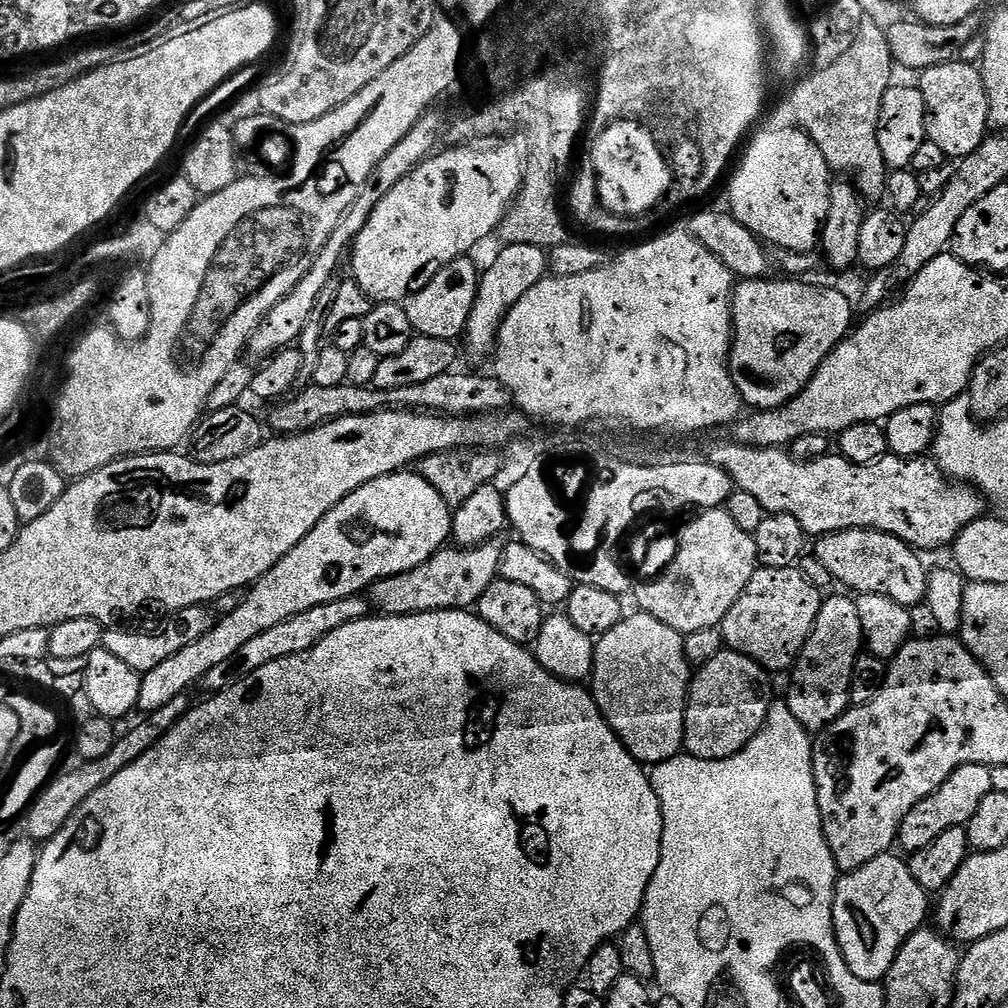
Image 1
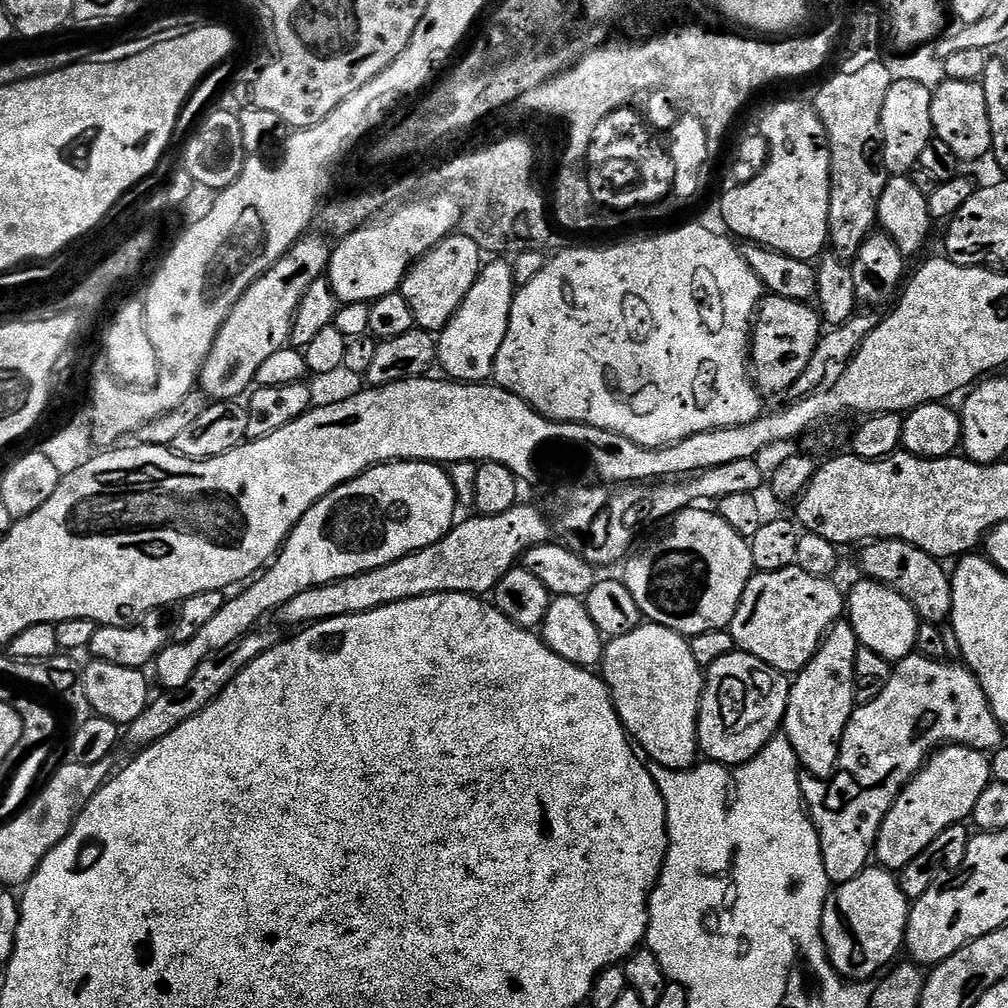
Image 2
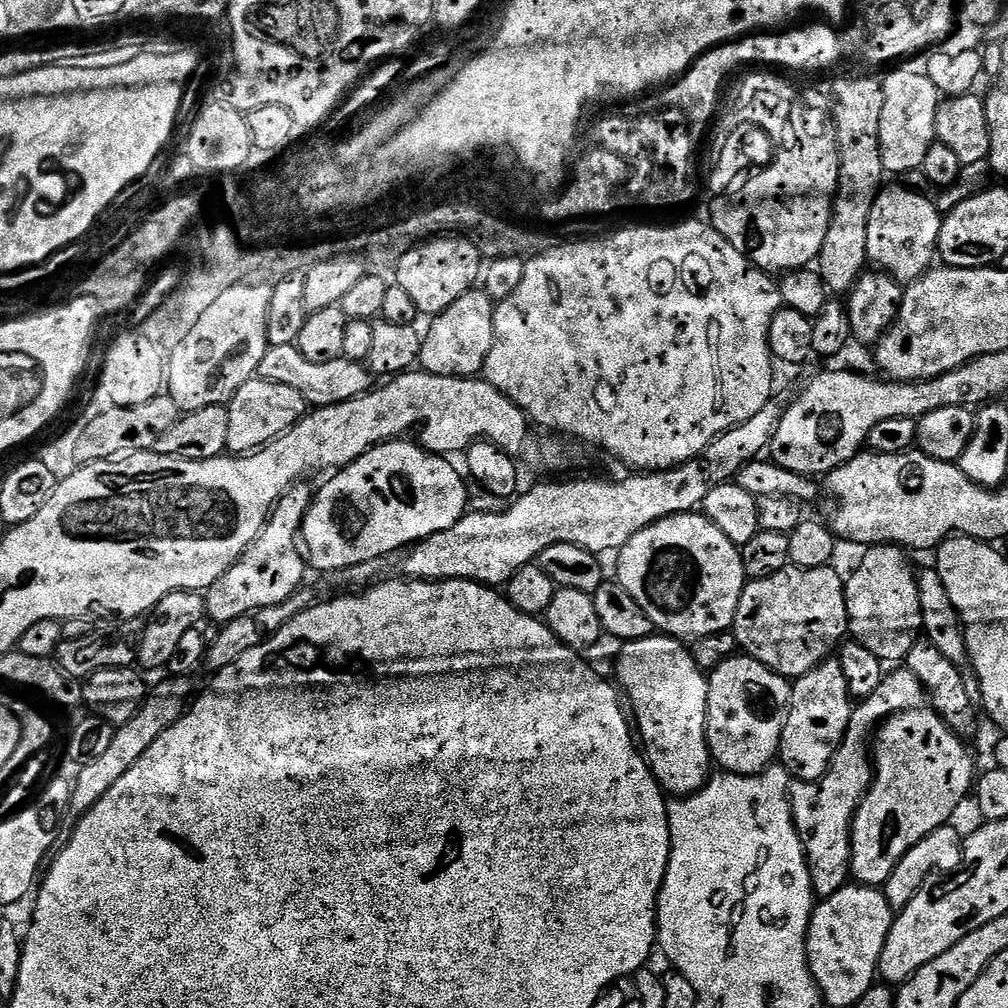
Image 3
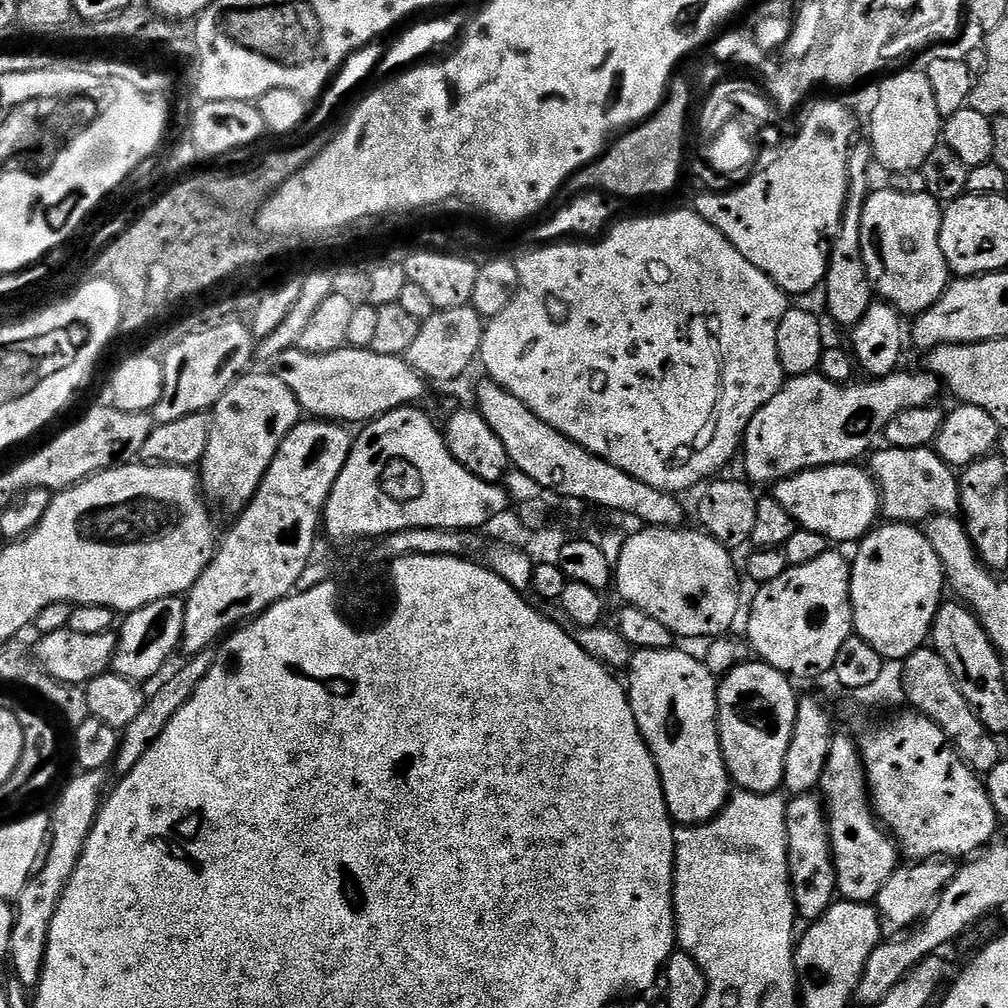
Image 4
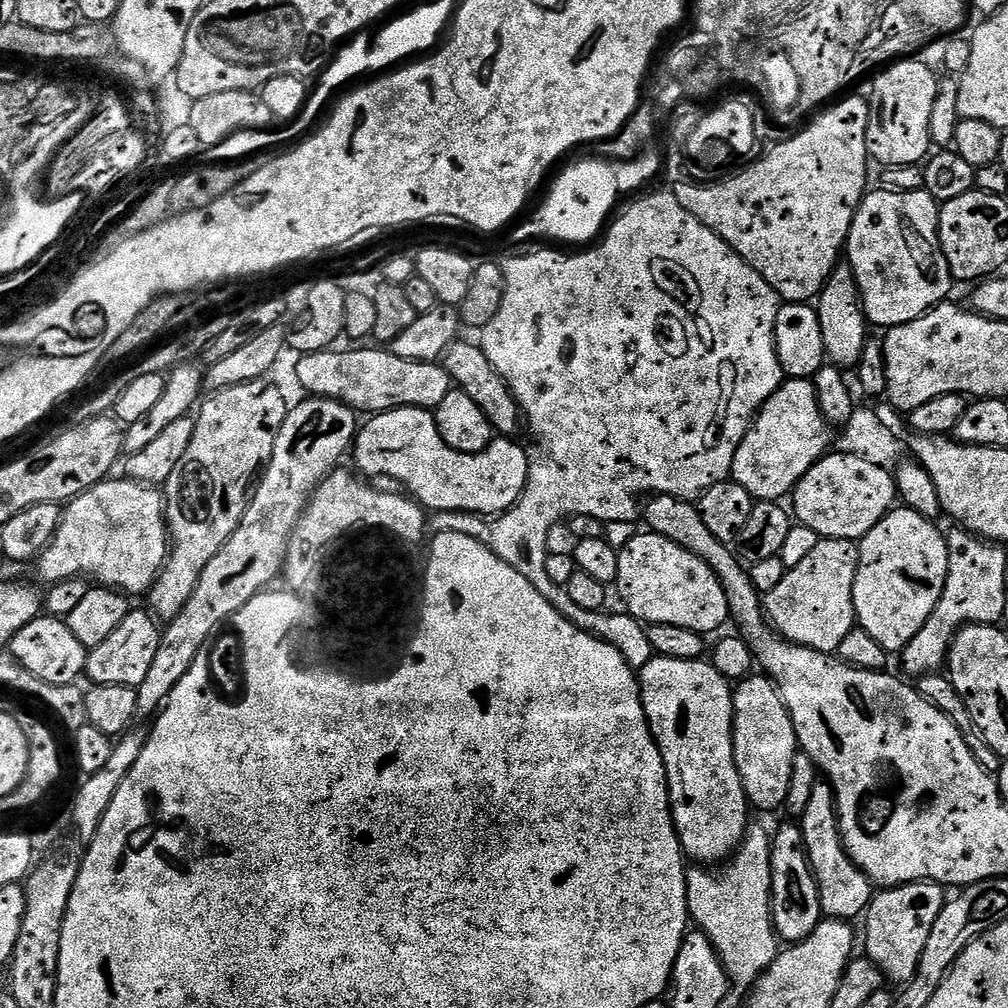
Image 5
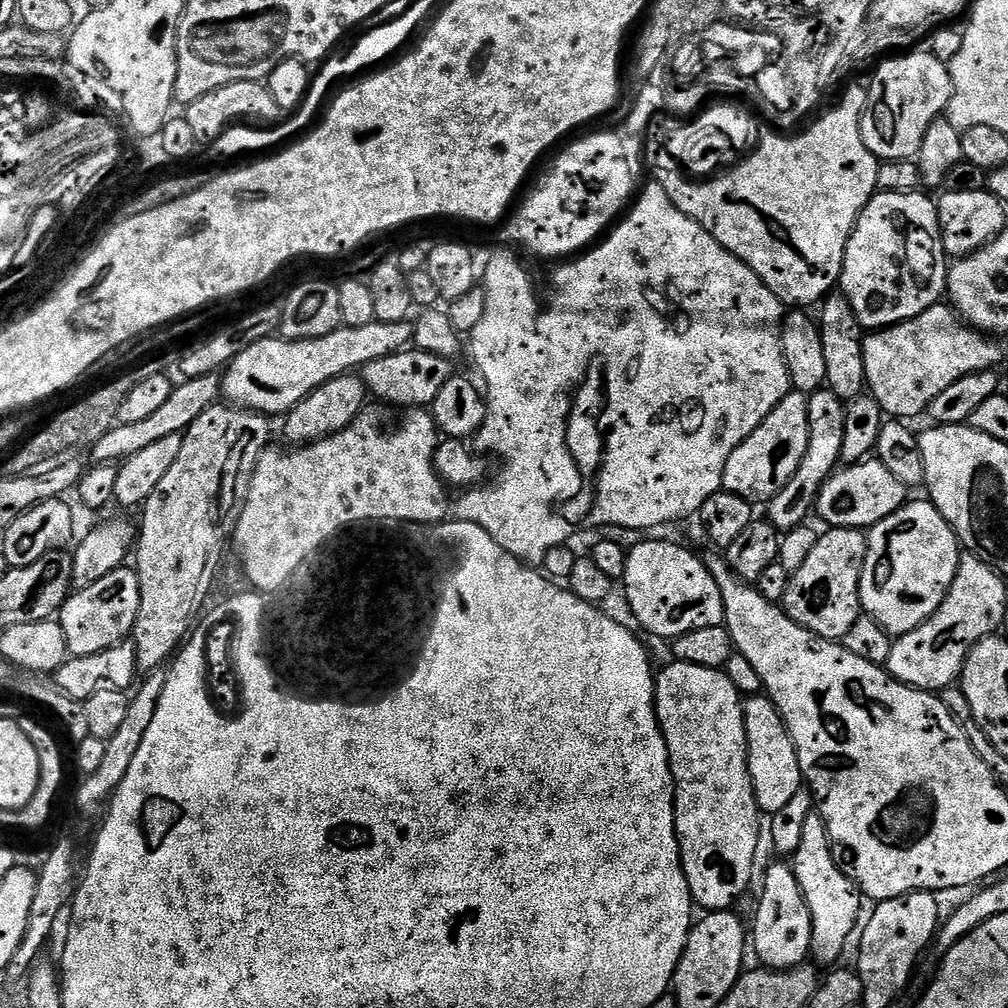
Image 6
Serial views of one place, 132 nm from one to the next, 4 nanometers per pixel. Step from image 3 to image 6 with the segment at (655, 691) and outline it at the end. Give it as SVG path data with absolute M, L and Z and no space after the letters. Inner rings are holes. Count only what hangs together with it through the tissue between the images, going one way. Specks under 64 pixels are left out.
M676 660L655 673L656 720L666 742L666 750L676 783L676 841L680 843L680 861L697 905L708 912L723 912L752 884L756 851L762 840L762 813L754 798L754 786L748 769L744 706L740 691L719 668L690 666Z

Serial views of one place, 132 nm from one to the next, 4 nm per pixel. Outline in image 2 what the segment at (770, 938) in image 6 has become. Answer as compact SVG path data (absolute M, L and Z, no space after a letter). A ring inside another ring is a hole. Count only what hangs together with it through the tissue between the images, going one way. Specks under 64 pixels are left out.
M919 654L907 656L905 660L895 661L892 673L890 674L890 682L886 682L886 690L882 690L882 694L878 694L878 698L874 698L870 702L853 708L852 716L848 719L848 725L840 739L840 753L838 754L835 772L826 780L819 780L817 776L801 775L800 789L804 795L804 807L808 815L812 817L812 825L816 828L816 833L820 839L820 845L822 846L822 866L826 866L829 885L835 886L850 882L850 878L858 878L858 874L869 867L876 850L878 830L882 826L884 815L890 810L890 806L894 806L894 802L898 798L901 790L908 785L908 783L912 781L912 777L924 767L931 753L937 751L941 746L950 744L965 744L968 748L978 748L981 750L995 750L1000 747L1002 743L1002 737L1000 737L1000 735L1002 735L1002 729L1000 723L996 720L996 715L992 713L992 707L986 698L986 694L982 690L982 686L976 680L976 675L963 663L948 663L949 661L947 659L932 660L929 656Z

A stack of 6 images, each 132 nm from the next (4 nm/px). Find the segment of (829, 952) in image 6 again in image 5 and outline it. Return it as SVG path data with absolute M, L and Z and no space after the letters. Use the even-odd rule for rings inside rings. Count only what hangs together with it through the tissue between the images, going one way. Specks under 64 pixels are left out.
M818 782L810 794L810 802L806 810L798 817L798 823L802 830L802 836L806 838L805 854L812 867L812 873L818 886L818 898L820 899L820 911L825 917L833 920L855 921L863 917L868 911L868 905L872 902L874 885L868 876L848 856L844 843L840 837L840 821L836 818L836 795L832 792L832 785L827 782Z

